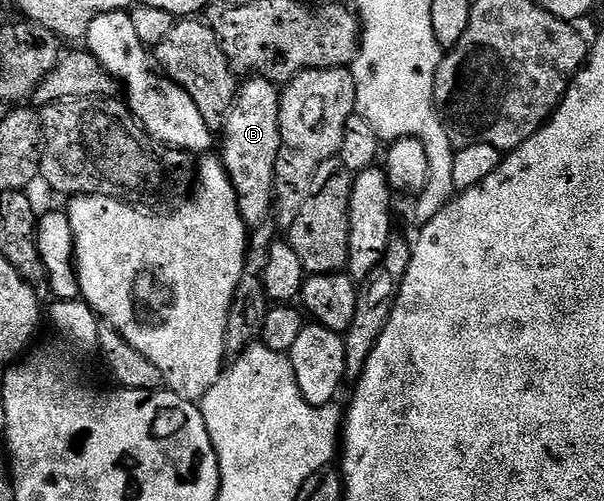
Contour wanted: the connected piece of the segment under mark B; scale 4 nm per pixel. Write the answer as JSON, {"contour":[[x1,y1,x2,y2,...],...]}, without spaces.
{"contour":[[249,77,240,84,237,100,225,118,223,134,225,140,220,140,219,158,229,173,229,179,237,193,237,204,241,209,241,216,247,225,256,225,270,218,275,207,273,186,277,180,277,160,281,158,281,91,278,84,272,83,264,77]]}

